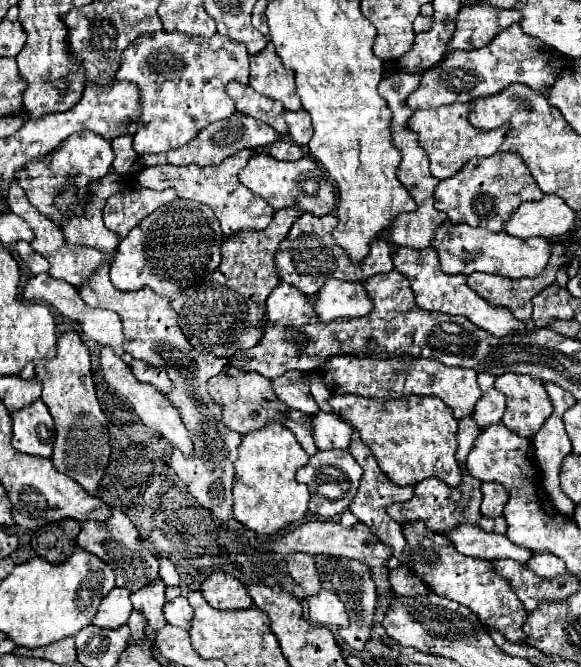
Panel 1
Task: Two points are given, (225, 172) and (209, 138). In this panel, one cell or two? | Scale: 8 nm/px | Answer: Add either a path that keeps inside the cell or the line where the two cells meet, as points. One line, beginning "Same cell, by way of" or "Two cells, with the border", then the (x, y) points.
Two cells, with the border (143, 168), (167, 164), (214, 166), (220, 165), (220, 163), (224, 162), (224, 159), (244, 149), (254, 151)

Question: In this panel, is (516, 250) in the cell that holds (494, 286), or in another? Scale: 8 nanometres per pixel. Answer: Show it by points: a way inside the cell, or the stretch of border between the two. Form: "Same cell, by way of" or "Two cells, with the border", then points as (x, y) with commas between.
Two cells, with the border (467, 276), (480, 272), (501, 276), (501, 278), (507, 280), (536, 278), (536, 275), (543, 274), (543, 270), (548, 266), (548, 261), (555, 245)

